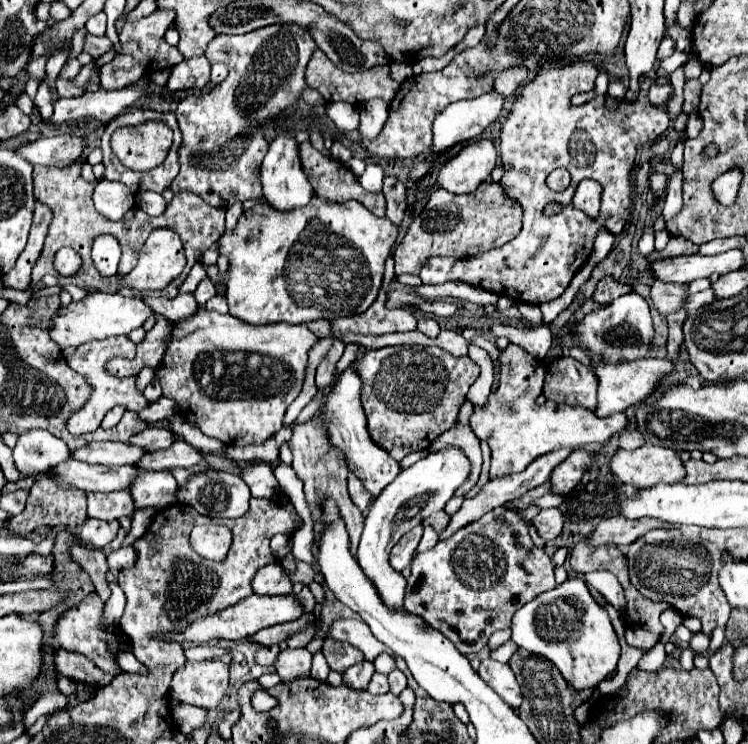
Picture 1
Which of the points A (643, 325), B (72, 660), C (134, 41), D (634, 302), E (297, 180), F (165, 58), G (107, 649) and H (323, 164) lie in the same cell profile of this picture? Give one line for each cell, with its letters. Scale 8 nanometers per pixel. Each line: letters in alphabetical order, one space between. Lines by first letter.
A D
B
C F
E
G
H

